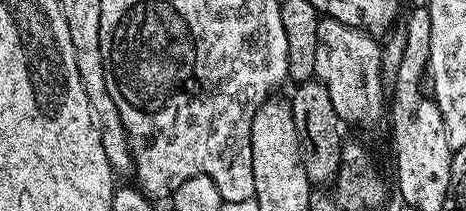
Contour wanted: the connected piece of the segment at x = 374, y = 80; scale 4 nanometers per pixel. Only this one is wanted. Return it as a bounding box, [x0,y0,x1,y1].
[315,25,387,129]

